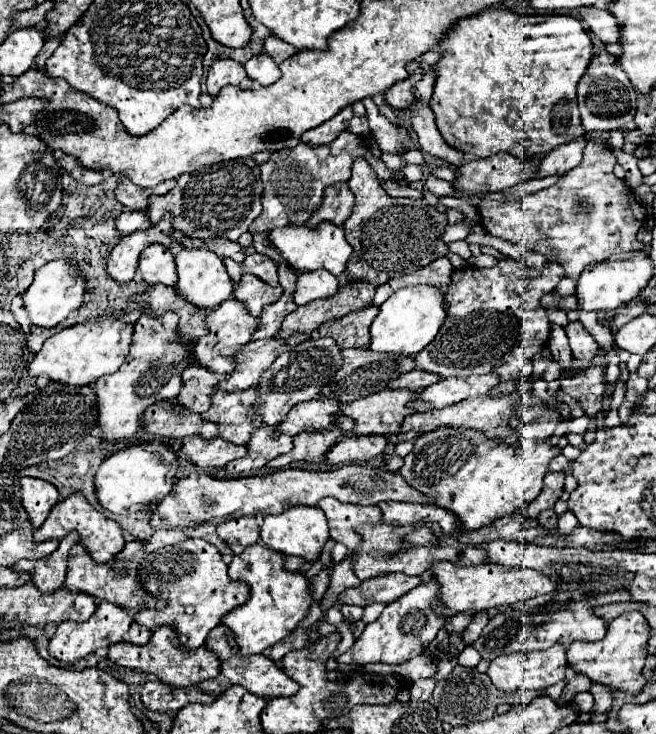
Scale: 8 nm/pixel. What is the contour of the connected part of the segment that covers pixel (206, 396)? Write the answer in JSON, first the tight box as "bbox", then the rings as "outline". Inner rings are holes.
{"bbox":[174,365,226,413],"outline":[[[190,365],[182,373],[182,389],[174,403],[186,407],[192,413],[204,413],[210,407],[210,395],[224,377],[226,375],[212,373],[202,365]]]}

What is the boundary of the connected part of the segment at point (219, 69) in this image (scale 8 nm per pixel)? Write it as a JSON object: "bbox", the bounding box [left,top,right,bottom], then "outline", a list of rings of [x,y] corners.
{"bbox":[206,59,254,97],"outline":[[[220,59],[214,61],[208,69],[208,77],[206,77],[206,89],[210,97],[216,97],[220,93],[222,87],[226,85],[234,85],[238,89],[252,89],[254,81],[250,81],[246,77],[246,71],[240,63],[232,61],[232,59]]]}

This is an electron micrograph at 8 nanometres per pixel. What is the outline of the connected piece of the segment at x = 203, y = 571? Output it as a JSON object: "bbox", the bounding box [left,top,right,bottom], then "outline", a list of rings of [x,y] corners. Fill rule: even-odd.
{"bbox":[136,539,250,649],"outline":[[[186,539],[178,545],[170,545],[146,555],[140,563],[138,577],[146,593],[166,599],[166,607],[162,611],[140,611],[136,621],[150,631],[158,629],[160,625],[176,629],[176,635],[186,649],[202,647],[212,627],[216,627],[228,611],[244,605],[244,601],[250,597],[248,585],[228,577],[228,567],[224,565],[222,555],[204,539]]]}

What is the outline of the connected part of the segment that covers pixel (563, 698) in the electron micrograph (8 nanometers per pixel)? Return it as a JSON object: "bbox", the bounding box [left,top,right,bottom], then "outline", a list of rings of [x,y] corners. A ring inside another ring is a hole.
{"bbox":[556,675,592,711],"outline":[[[576,675],[576,677],[564,687],[564,691],[562,691],[562,695],[560,695],[560,699],[558,699],[556,703],[558,703],[558,705],[568,705],[568,707],[580,711],[578,705],[572,703],[572,699],[574,699],[576,693],[580,693],[580,691],[588,691],[590,685],[592,685],[592,681],[588,681],[588,677],[584,677],[584,675]]]}

